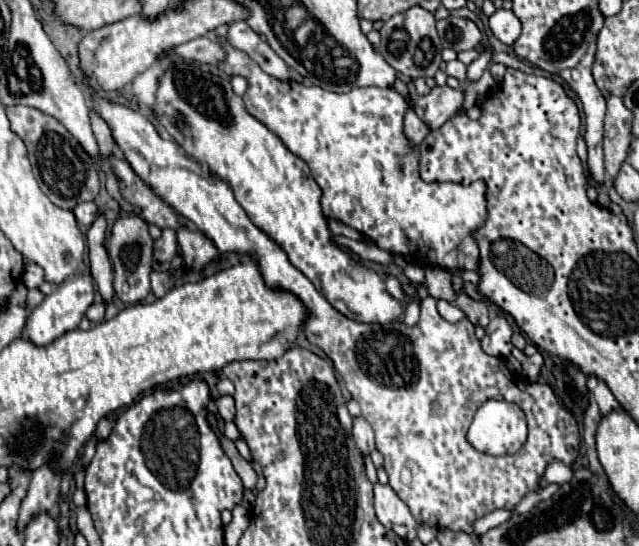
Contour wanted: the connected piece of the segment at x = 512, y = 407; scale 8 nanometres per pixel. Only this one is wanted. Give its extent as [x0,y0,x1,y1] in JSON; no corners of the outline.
[467,399,527,455]

